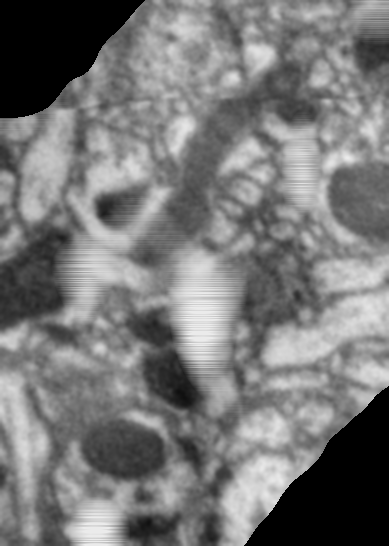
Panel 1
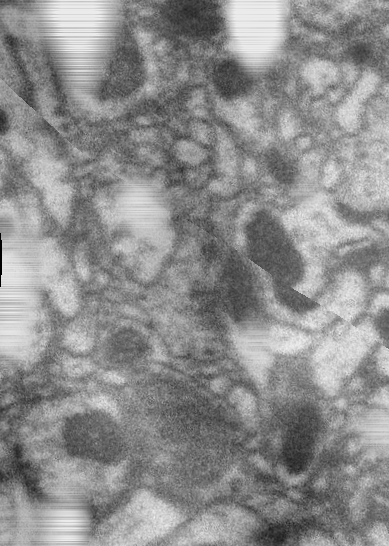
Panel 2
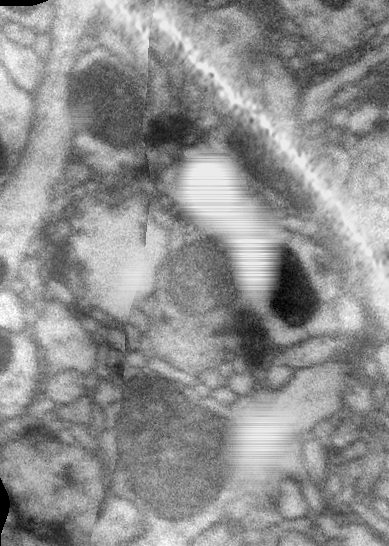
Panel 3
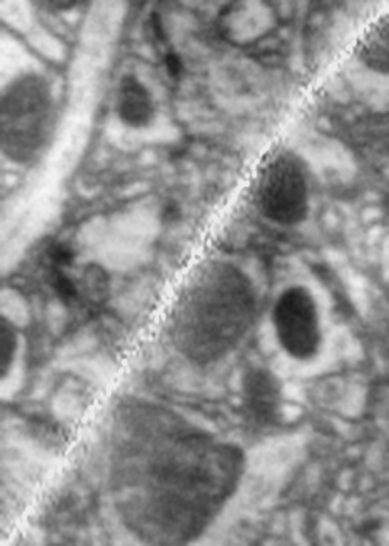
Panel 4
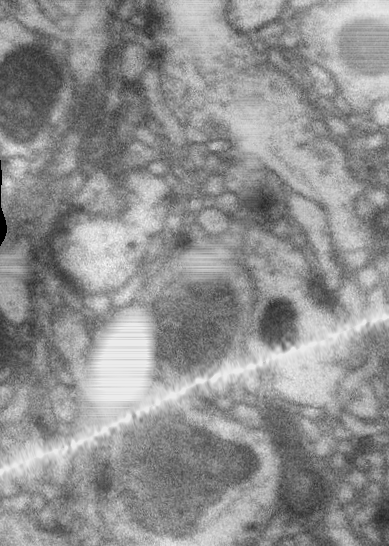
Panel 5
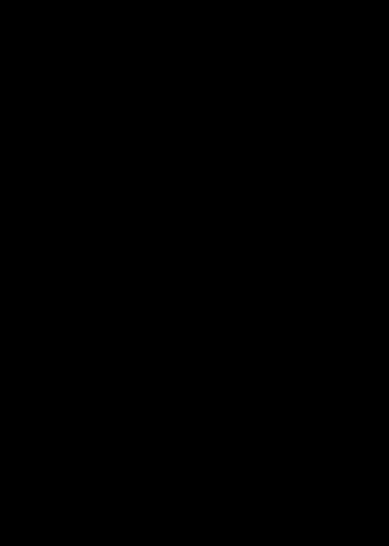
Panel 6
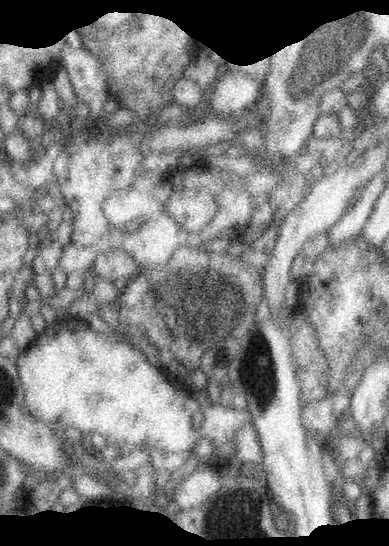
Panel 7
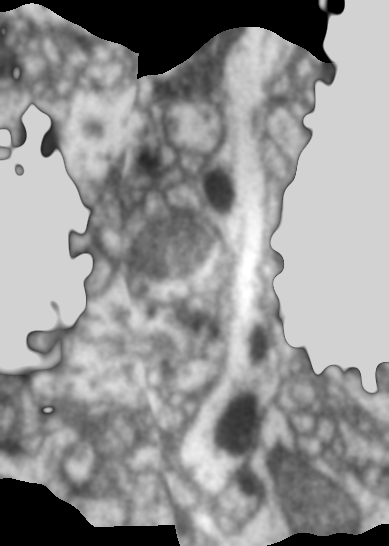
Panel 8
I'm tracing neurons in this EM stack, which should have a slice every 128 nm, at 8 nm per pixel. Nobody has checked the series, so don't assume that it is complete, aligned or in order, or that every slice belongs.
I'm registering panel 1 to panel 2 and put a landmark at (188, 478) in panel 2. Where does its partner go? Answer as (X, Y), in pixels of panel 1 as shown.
(40, 418)

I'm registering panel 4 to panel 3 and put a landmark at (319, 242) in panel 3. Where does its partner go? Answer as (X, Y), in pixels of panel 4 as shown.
(337, 283)

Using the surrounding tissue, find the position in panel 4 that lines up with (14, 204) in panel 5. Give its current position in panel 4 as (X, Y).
(14, 214)

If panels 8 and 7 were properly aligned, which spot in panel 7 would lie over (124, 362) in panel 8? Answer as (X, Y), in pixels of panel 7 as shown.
(149, 173)

